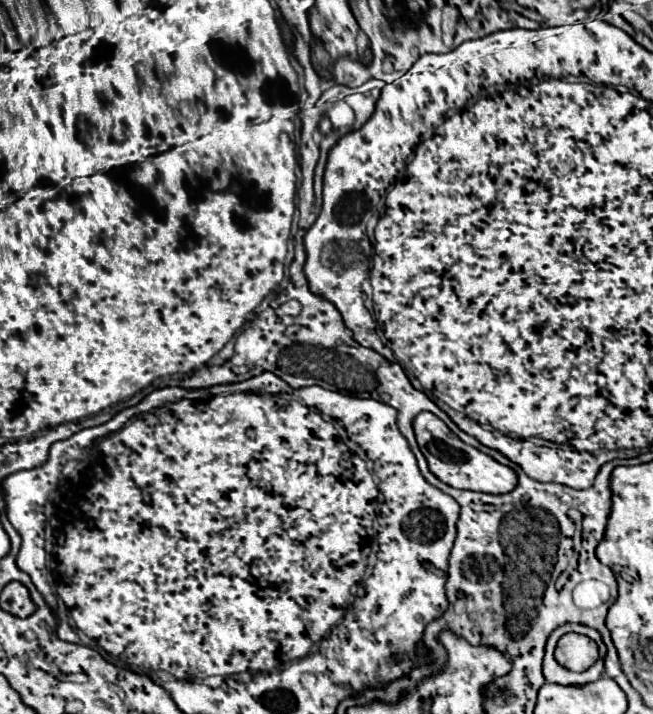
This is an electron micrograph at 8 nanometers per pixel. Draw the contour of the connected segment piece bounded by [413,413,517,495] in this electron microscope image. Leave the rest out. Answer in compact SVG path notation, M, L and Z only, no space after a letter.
M419 413L413 423L417 443L421 447L421 453L425 455L429 469L433 475L437 475L443 483L457 487L457 489L469 489L469 491L481 491L481 493L491 493L491 495L503 495L509 493L517 487L517 473L507 467L497 463L493 457L481 453L479 449L463 443L451 429L433 413Z

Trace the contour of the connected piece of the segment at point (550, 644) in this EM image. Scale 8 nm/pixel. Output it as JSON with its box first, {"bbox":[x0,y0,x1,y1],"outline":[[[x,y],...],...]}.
{"bbox":[543,623,603,687],"outline":[[[563,623],[559,625],[549,637],[547,637],[547,643],[545,643],[545,657],[543,657],[543,677],[549,681],[549,683],[557,683],[557,685],[577,685],[577,687],[583,687],[591,681],[597,681],[601,675],[603,675],[603,659],[599,659],[591,669],[583,671],[583,673],[571,673],[567,671],[565,667],[561,667],[555,657],[553,657],[553,651],[555,651],[555,645],[559,641],[561,635],[565,633],[583,633],[583,635],[589,635],[591,639],[595,641],[603,641],[601,639],[601,633],[597,629],[591,629],[587,625],[579,625],[579,623]]]}

